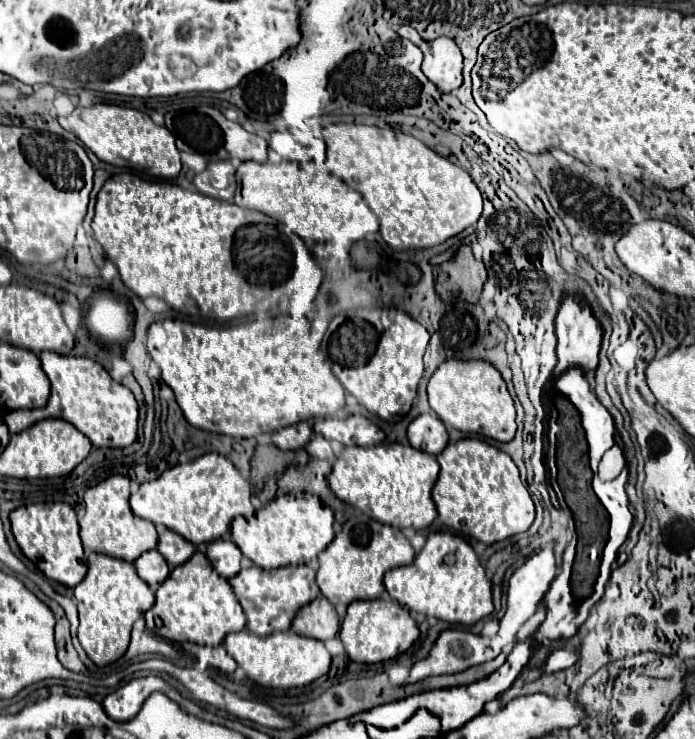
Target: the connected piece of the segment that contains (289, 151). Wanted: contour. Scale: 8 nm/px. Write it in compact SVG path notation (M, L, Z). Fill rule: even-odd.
M284 131L284 133L272 133L272 139L270 139L270 147L280 155L280 157L284 157L284 159L290 159L290 161L298 161L298 159L302 159L302 155L296 155L298 151L296 151L296 147L292 149L292 141L296 143L296 139L288 133L288 131Z

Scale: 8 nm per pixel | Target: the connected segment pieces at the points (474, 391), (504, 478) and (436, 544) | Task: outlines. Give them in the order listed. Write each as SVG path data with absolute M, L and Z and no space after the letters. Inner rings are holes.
M444 361L428 381L428 401L434 413L458 431L478 431L502 443L516 433L514 401L504 379L488 361Z
M466 439L452 443L440 453L440 475L432 489L438 519L458 529L462 537L474 537L486 545L504 541L526 531L534 521L534 501L520 479L520 471L512 457L482 441Z
M430 533L424 549L416 555L416 559L406 567L398 567L398 569L388 571L384 577L384 585L386 585L388 595L394 601L398 601L400 605L404 605L406 609L416 611L416 613L424 613L428 617L436 617L436 619L442 619L448 623L474 625L494 611L492 581L486 577L486 569L480 565L470 543L458 535L452 535L452 533Z

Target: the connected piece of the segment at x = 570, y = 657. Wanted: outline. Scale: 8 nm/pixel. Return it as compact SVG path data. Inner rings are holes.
M554 649L546 661L540 665L542 673L556 673L556 671L562 671L562 669L568 669L576 663L576 653L568 653L564 649Z

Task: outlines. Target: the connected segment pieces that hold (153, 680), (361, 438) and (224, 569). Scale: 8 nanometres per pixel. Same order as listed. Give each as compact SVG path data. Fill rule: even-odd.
M138 677L138 679L132 679L130 683L126 683L124 687L116 689L114 693L106 695L102 705L104 705L104 711L108 713L110 719L128 721L142 709L144 701L156 691L160 691L168 697L174 697L172 687L164 679L160 679L160 677Z
M354 415L348 419L322 419L314 425L314 431L324 435L326 439L340 441L344 445L372 447L384 441L384 431L370 423L362 415Z
M216 539L206 545L206 557L212 565L212 569L222 575L224 579L234 577L240 571L240 559L242 553L230 539Z

